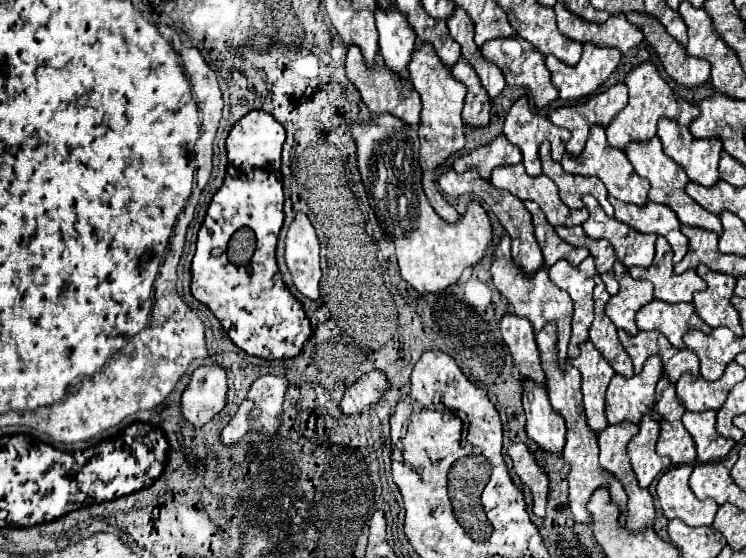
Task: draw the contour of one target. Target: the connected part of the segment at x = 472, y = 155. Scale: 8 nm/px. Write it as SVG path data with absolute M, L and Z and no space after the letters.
M498 135L490 143L480 145L474 151L456 157L452 167L456 171L466 171L466 167L478 167L478 173L486 179L490 177L494 167L514 165L514 163L522 163L522 153L504 135Z

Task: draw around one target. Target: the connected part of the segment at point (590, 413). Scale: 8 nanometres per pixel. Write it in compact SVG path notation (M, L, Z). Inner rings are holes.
M584 341L580 345L580 355L576 359L568 359L570 365L574 365L582 375L582 395L584 395L584 407L588 425L598 433L602 427L608 427L606 421L606 387L614 375L614 369L606 363L606 359L596 351L592 341Z

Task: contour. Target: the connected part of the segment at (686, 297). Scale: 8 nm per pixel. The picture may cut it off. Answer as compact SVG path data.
M656 239L656 257L650 267L630 267L634 279L646 279L654 283L654 297L664 299L666 303L690 303L696 291L704 291L706 283L698 277L694 269L688 269L684 275L674 273L672 247L666 239Z

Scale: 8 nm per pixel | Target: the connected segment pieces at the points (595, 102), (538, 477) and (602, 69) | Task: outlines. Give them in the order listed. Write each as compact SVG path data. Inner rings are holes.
M616 83L610 89L590 95L584 101L574 105L566 105L560 109L550 111L550 119L554 125L564 127L572 133L570 141L566 143L566 151L578 155L588 139L588 131L594 123L608 127L610 119L618 115L628 105L628 89L624 83Z
M514 443L508 449L508 455L512 457L514 471L522 479L524 485L530 487L534 495L534 515L544 517L544 507L548 499L548 475L546 471L536 463L534 455L528 451L524 443Z
M584 43L580 61L570 67L556 59L546 57L546 67L552 73L552 83L558 87L562 99L580 99L594 93L620 63L620 51L616 47L598 47Z

